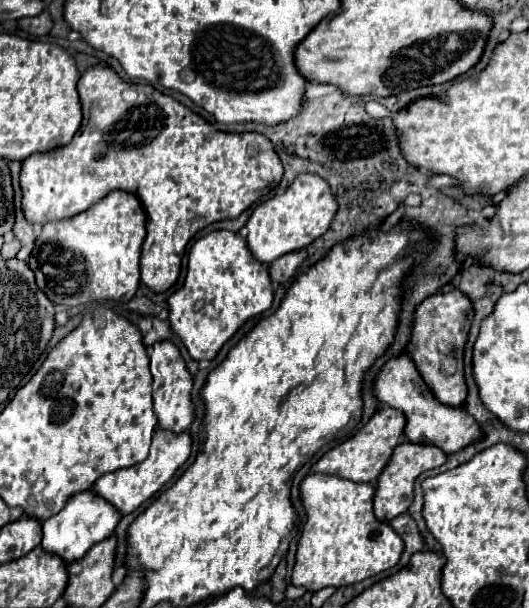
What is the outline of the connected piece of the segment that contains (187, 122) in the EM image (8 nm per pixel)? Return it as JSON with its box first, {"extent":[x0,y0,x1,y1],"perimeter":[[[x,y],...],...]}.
{"extent":[22,68,284,292],"perimeter":[[[88,68],[82,74],[78,82],[78,94],[86,116],[86,126],[76,132],[72,142],[64,148],[56,148],[56,152],[48,154],[38,152],[36,156],[28,156],[28,160],[22,162],[22,208],[28,222],[46,224],[88,210],[112,190],[134,192],[148,214],[148,234],[140,258],[142,282],[154,292],[166,292],[178,280],[182,256],[190,238],[216,220],[240,216],[246,208],[280,184],[284,168],[278,154],[274,152],[274,146],[262,134],[218,132],[196,112],[158,92],[154,86],[132,84],[132,88],[138,92],[138,98],[134,102],[126,102],[122,98],[126,88],[130,88],[130,84],[126,84],[112,68]]]}

